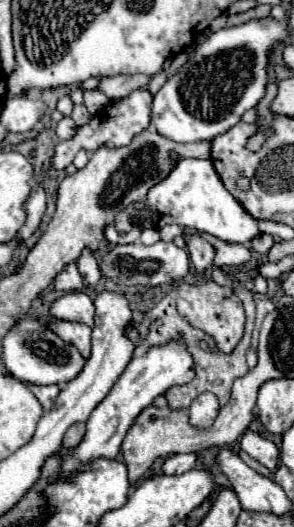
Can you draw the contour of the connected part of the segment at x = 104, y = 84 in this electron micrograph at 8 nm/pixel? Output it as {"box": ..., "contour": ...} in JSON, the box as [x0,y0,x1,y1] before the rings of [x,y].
{"box":[97,73,151,99],"contour":[[[141,73],[125,75],[125,77],[105,77],[105,79],[101,79],[97,89],[103,95],[107,95],[109,99],[119,99],[119,97],[129,95],[133,89],[137,89],[141,85],[147,85],[149,81],[151,81],[151,77],[145,77]]]}

